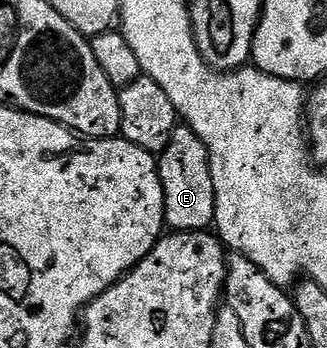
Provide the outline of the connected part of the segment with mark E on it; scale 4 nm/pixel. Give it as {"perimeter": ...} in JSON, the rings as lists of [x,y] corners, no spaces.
{"perimeter":[[[179,126],[172,142],[157,157],[158,173],[164,190],[165,227],[176,232],[200,232],[214,222],[216,198],[212,190],[212,170],[204,142],[191,128]]]}

